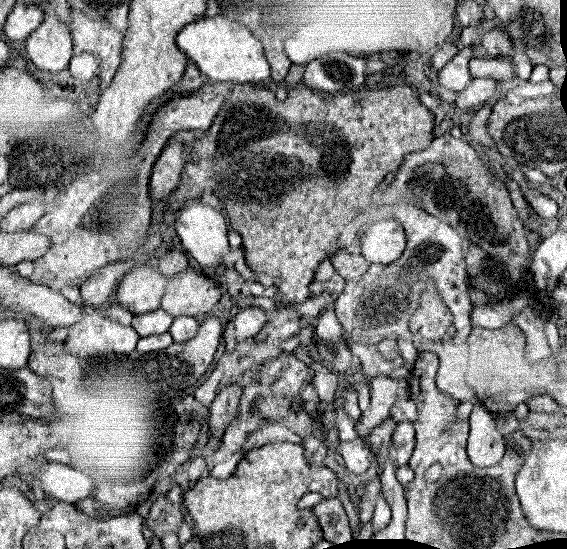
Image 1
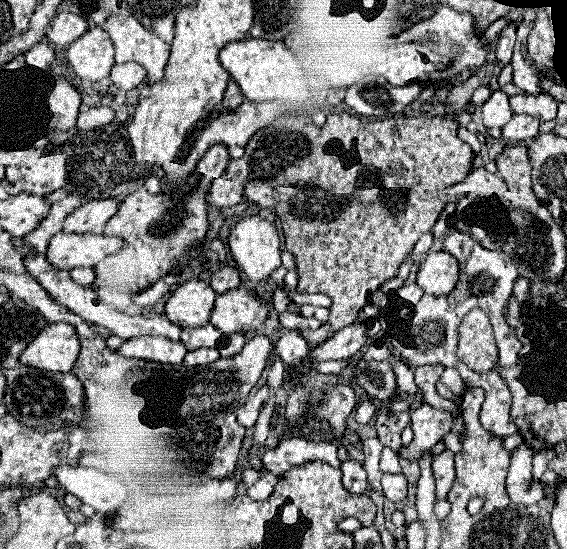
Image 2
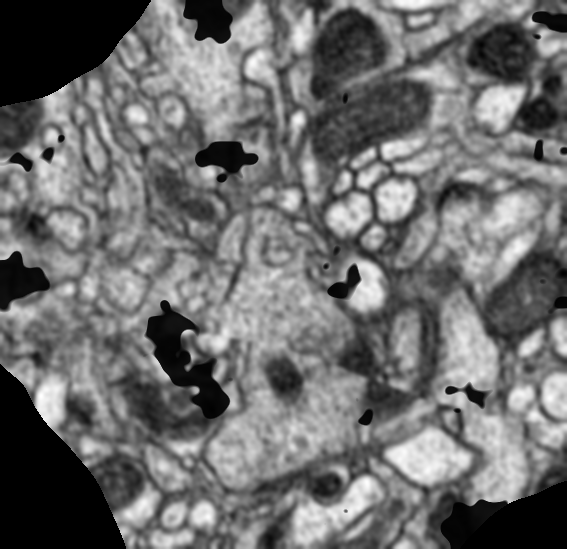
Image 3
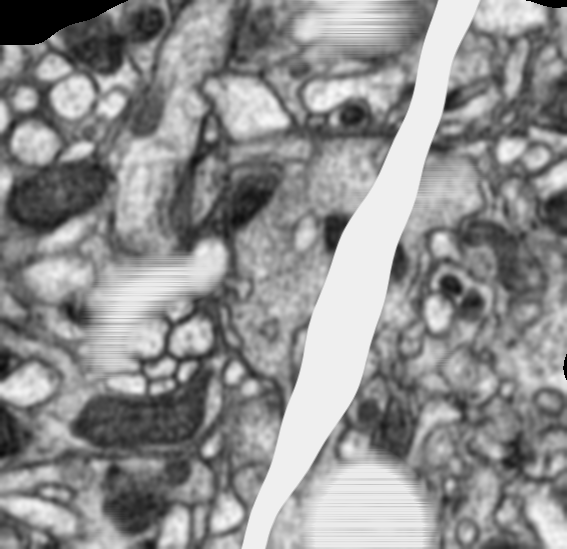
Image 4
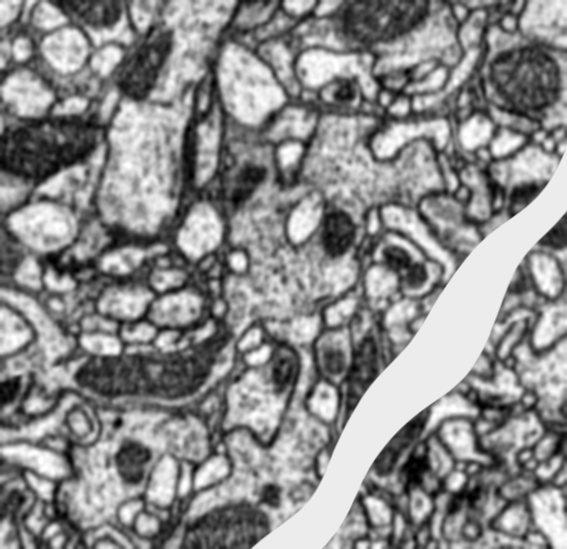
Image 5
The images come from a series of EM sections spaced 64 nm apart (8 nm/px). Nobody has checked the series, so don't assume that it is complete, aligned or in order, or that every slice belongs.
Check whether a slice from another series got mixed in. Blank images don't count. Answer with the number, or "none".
none

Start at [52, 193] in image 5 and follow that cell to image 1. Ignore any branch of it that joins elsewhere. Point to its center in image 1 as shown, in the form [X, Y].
[19, 220]

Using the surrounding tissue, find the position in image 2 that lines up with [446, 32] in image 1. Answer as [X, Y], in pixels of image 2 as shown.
[488, 66]

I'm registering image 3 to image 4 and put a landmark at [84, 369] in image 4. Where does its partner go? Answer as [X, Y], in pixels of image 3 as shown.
[447, 145]

